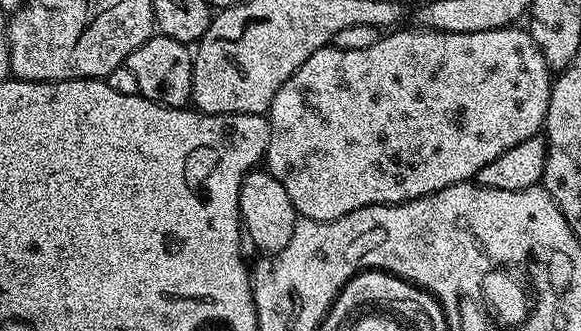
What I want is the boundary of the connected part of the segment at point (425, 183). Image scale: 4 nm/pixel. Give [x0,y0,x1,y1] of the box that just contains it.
[264,25,552,221]

